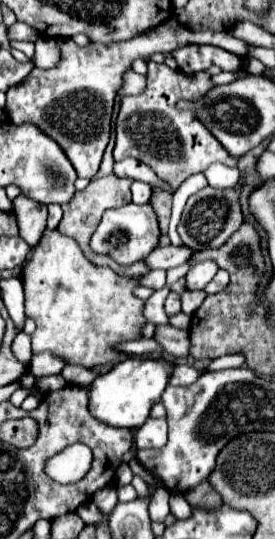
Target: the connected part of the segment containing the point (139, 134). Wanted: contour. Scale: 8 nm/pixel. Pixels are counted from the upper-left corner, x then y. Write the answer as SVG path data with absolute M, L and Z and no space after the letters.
M149 62L147 88L139 96L123 96L121 110L117 116L117 144L113 158L123 160L133 156L147 164L159 180L177 190L189 176L205 172L213 162L225 166L237 166L237 158L231 158L227 150L209 134L209 130L195 120L191 112L181 112L175 108L177 100L195 100L203 96L213 84L209 74L185 76L179 70L171 70L165 64Z

